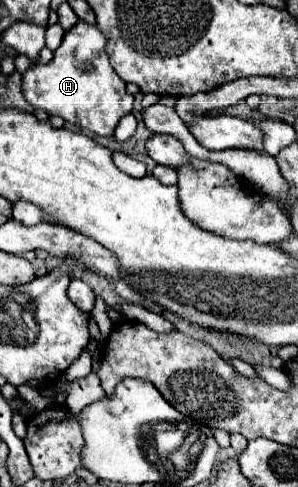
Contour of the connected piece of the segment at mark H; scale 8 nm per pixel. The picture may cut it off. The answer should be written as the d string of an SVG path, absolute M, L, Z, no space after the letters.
M76 23L72 29L68 29L64 33L62 45L54 51L54 57L52 57L50 63L46 63L46 65L32 65L22 75L22 93L24 93L26 101L32 107L44 109L50 115L60 115L64 121L74 123L74 125L82 127L84 131L112 137L118 121L132 111L134 97L126 91L126 83L112 69L112 65L108 61L108 55L104 51L104 43L106 43L106 39L104 39L102 31L98 31L96 25Z

